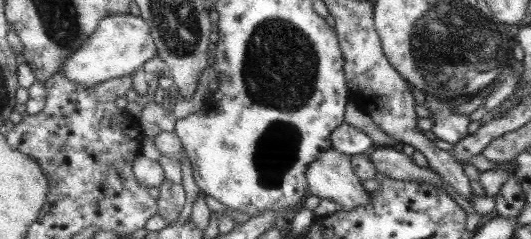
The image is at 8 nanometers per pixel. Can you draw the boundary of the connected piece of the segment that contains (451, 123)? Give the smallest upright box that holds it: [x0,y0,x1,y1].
[423,93,468,145]

